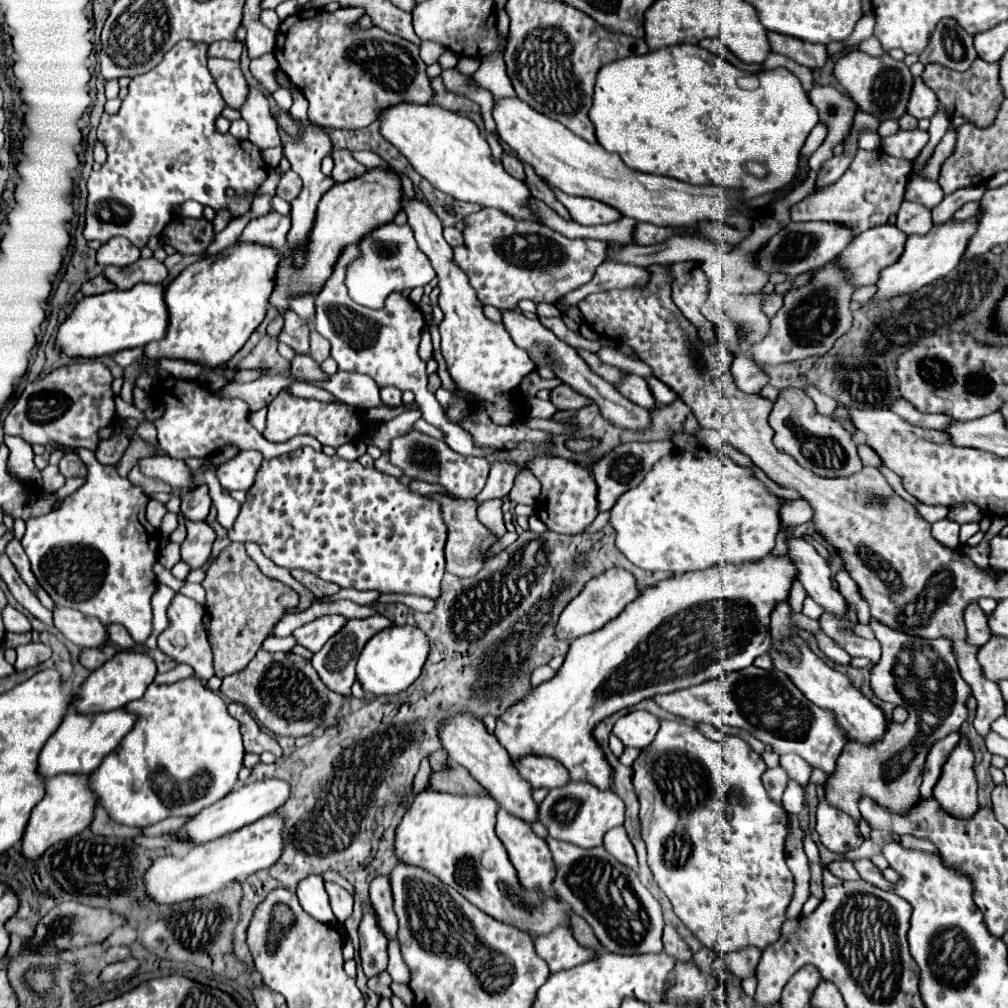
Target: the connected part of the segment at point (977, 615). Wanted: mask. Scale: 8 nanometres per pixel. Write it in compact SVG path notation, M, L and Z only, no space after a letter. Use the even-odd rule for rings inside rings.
M970 602L964 610L964 622L968 630L968 642L970 644L986 644L990 638L988 632L988 616L982 612L978 602Z

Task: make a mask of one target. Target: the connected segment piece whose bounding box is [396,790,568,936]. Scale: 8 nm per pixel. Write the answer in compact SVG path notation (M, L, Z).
M424 790L396 830L396 854L402 862L420 866L456 888L482 912L516 926L530 936L548 934L556 924L568 924L564 900L542 902L516 880L506 848L494 832L498 804L492 796L462 796Z

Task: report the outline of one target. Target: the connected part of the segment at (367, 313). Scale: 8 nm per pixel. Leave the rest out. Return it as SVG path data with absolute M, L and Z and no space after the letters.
M344 246L336 264L334 264L334 272L332 276L326 280L322 292L318 294L316 298L316 330L332 344L332 358L336 360L338 368L340 370L346 370L346 372L360 372L360 374L366 374L370 376L380 388L384 386L394 386L398 390L412 390L414 396L416 396L416 402L420 404L422 412L424 412L424 420L436 428L442 430L444 434L444 442L458 454L462 456L492 456L494 452L488 452L488 450L482 450L482 448L474 448L472 444L472 436L468 436L468 432L464 432L458 424L450 422L444 408L440 406L440 402L434 398L432 392L428 392L428 374L426 374L426 364L420 360L418 356L418 344L420 344L420 334L424 330L424 316L422 312L418 310L416 304L412 304L408 298L404 298L402 294L392 294L388 296L386 300L386 306L382 310L372 310L372 308L364 308L360 304L356 304L350 296L348 296L348 290L344 288L344 272L346 272L346 266L356 258L356 246Z

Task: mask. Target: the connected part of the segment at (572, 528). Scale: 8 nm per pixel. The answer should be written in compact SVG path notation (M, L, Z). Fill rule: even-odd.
M538 456L528 466L530 472L542 484L534 512L538 512L538 518L548 526L548 530L556 530L560 534L580 534L584 528L588 528L594 522L594 518L598 516L596 484L588 468L584 468L578 462L570 462L556 456Z

